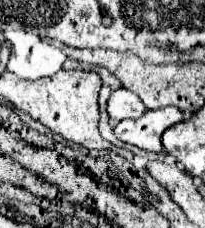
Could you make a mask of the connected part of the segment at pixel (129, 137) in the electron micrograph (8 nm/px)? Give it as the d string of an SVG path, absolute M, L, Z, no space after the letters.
M164 107L156 111L146 111L138 119L124 119L114 127L114 135L130 145L146 151L164 151L162 133L182 121L182 111L178 107Z

